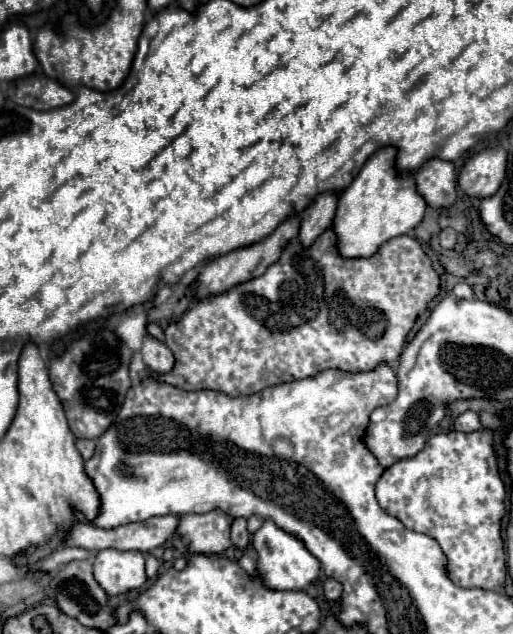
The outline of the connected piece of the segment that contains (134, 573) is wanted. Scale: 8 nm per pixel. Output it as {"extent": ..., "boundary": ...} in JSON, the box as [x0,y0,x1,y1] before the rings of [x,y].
{"extent":[94,550,146,596],"boundary":[[[100,550],[94,560],[94,578],[110,596],[138,590],[146,582],[144,556],[140,552]]]}

